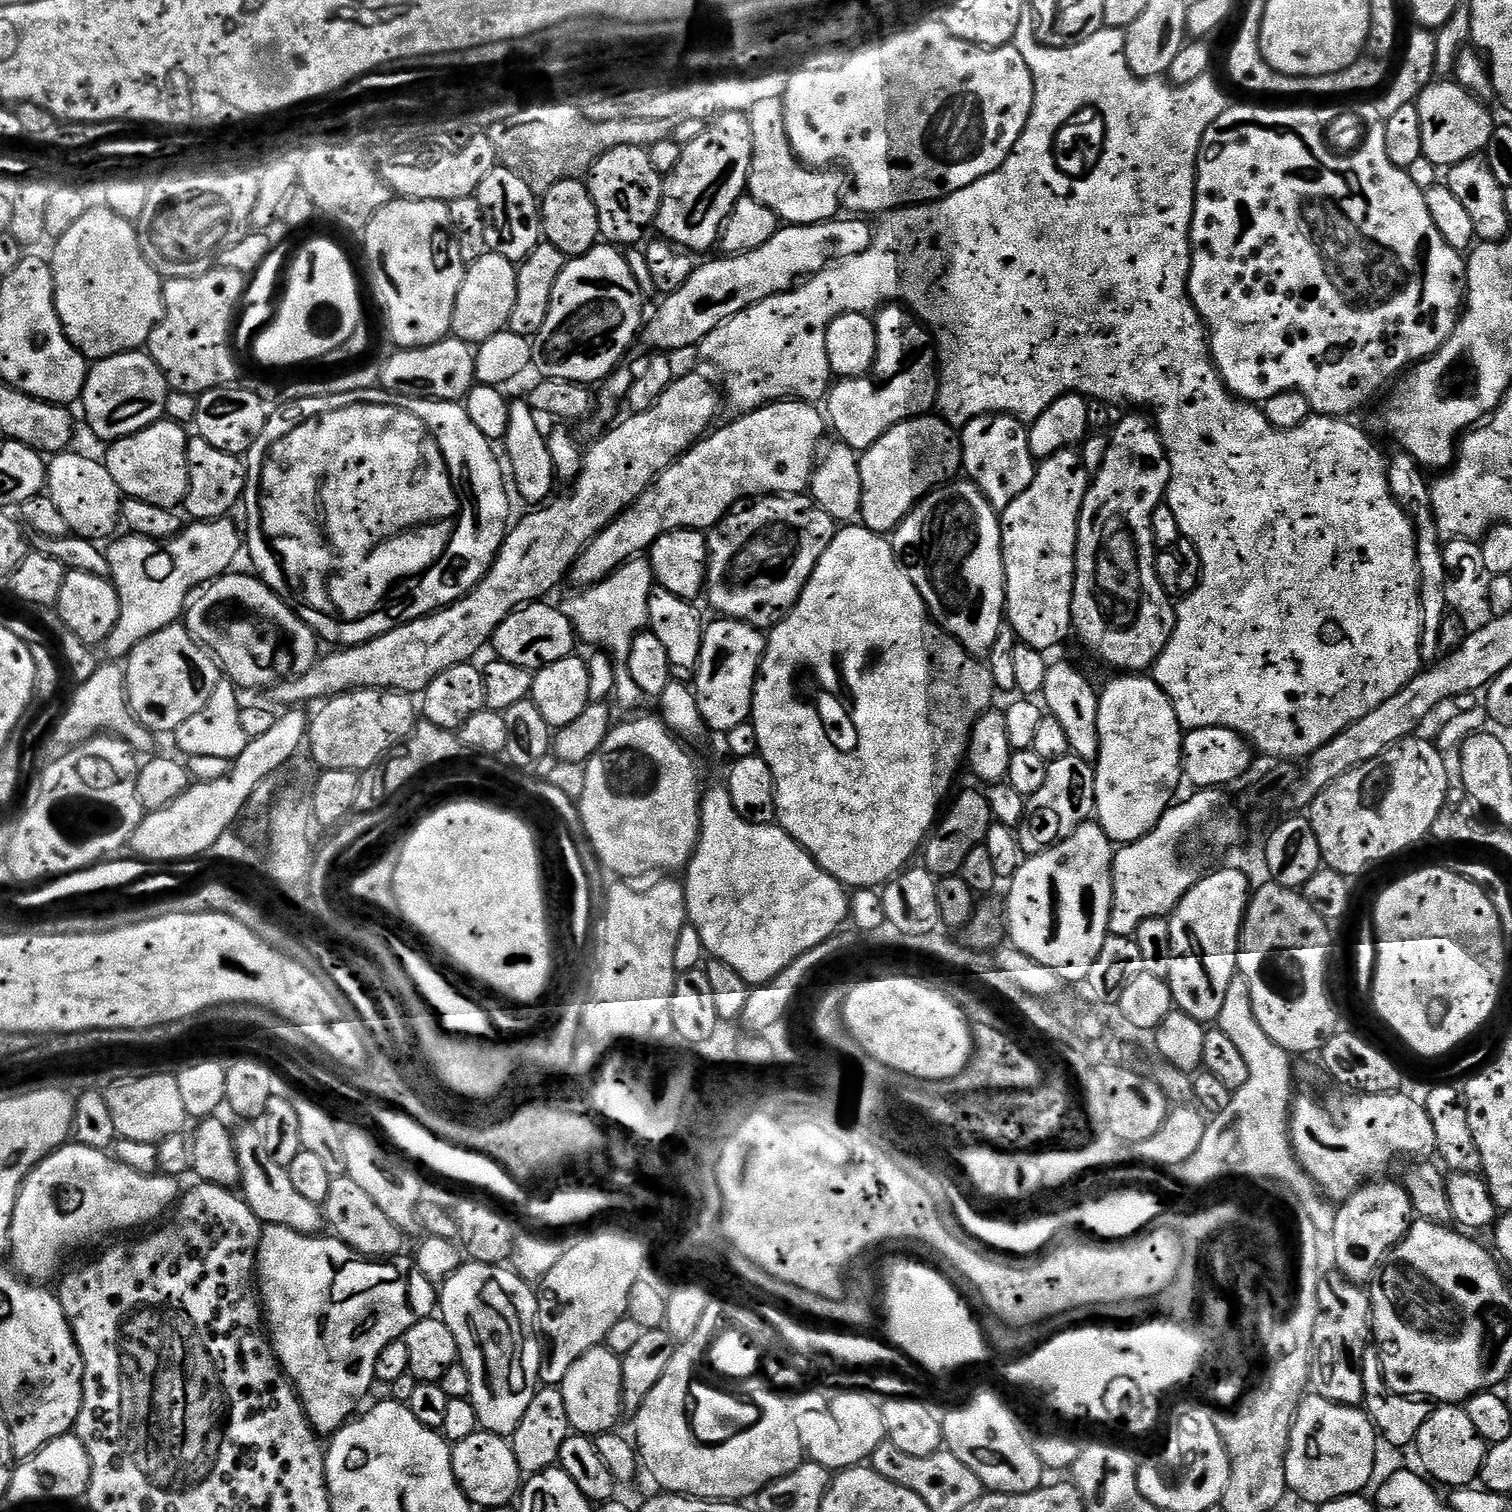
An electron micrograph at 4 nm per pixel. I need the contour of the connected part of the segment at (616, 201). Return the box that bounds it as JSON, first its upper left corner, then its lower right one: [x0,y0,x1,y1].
[586,144,664,246]

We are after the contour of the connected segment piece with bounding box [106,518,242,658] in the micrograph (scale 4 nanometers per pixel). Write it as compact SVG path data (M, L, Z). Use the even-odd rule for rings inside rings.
M232 518L197 520L163 543L149 536L127 535L121 540L113 539L113 544L106 548L110 579L120 599L120 617L106 641L112 658L127 657L138 642L177 623L185 615L192 588L199 589L217 576L225 575L236 555L242 552L242 532L236 529Z

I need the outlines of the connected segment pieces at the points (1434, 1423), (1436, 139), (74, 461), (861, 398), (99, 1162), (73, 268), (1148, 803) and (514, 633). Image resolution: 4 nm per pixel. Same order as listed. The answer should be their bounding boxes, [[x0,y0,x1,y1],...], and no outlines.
[[1414,1406,1489,1489],[1414,78,1494,166],[46,450,122,538],[826,302,940,454],[10,1142,180,1282],[50,206,164,362],[1094,674,1184,846],[490,602,578,670]]

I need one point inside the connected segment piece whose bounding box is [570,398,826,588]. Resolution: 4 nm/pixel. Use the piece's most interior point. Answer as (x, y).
(772, 450)

